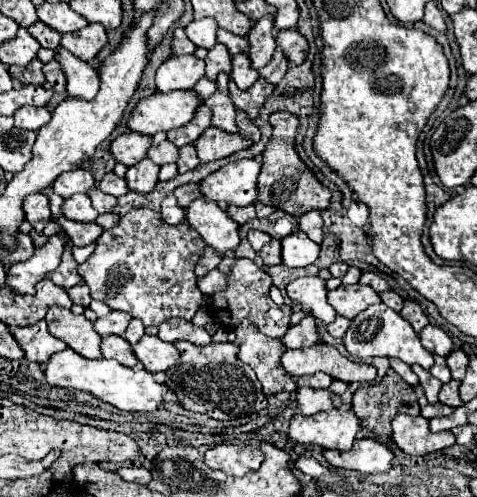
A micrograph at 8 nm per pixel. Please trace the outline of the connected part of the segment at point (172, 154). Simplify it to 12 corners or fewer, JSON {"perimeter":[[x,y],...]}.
{"perimeter":[[169,141],[147,151],[153,163],[177,161],[179,149]]}

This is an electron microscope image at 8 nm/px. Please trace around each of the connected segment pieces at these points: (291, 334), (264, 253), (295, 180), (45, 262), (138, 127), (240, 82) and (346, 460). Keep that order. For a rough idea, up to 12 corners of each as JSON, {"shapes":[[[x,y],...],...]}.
{"shapes":[[[305,317],[281,339],[287,349],[319,343],[315,319]],[[271,239],[257,255],[265,267],[281,263],[281,241]],[[269,115],[257,201],[293,217],[331,191],[297,157],[297,117]],[[65,233],[49,237],[31,259],[9,267],[7,285],[21,295],[57,269]],[[193,91],[155,93],[127,127],[143,135],[177,129],[201,101]],[[233,55],[231,79],[239,89],[249,89],[259,73],[247,55]],[[375,439],[349,451],[323,451],[331,467],[359,473],[391,469],[393,453]]]}

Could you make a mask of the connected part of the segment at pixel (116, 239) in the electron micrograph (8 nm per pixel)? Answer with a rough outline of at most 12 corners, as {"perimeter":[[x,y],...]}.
{"perimeter":[[131,209],[79,265],[91,297],[159,325],[193,315],[207,247]]}

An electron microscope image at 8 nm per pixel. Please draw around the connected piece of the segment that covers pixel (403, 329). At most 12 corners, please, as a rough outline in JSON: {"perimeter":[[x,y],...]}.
{"perimeter":[[383,303],[343,337],[357,359],[395,357],[431,369],[411,323]]}

